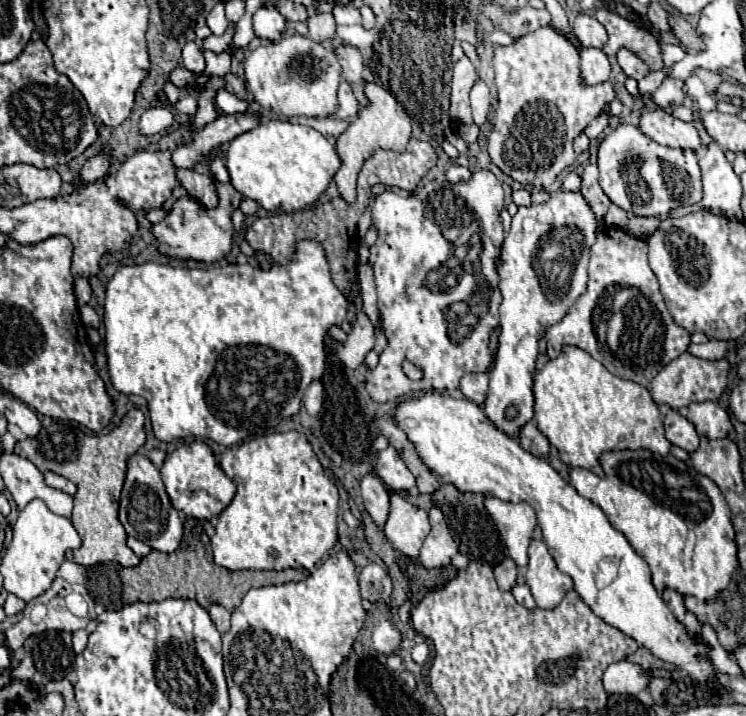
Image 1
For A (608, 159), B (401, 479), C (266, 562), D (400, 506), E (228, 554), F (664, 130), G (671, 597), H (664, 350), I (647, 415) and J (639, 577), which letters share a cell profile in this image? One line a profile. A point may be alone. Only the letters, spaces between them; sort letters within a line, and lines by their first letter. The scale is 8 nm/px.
A
B
C E
D
F
G
H
I
J

